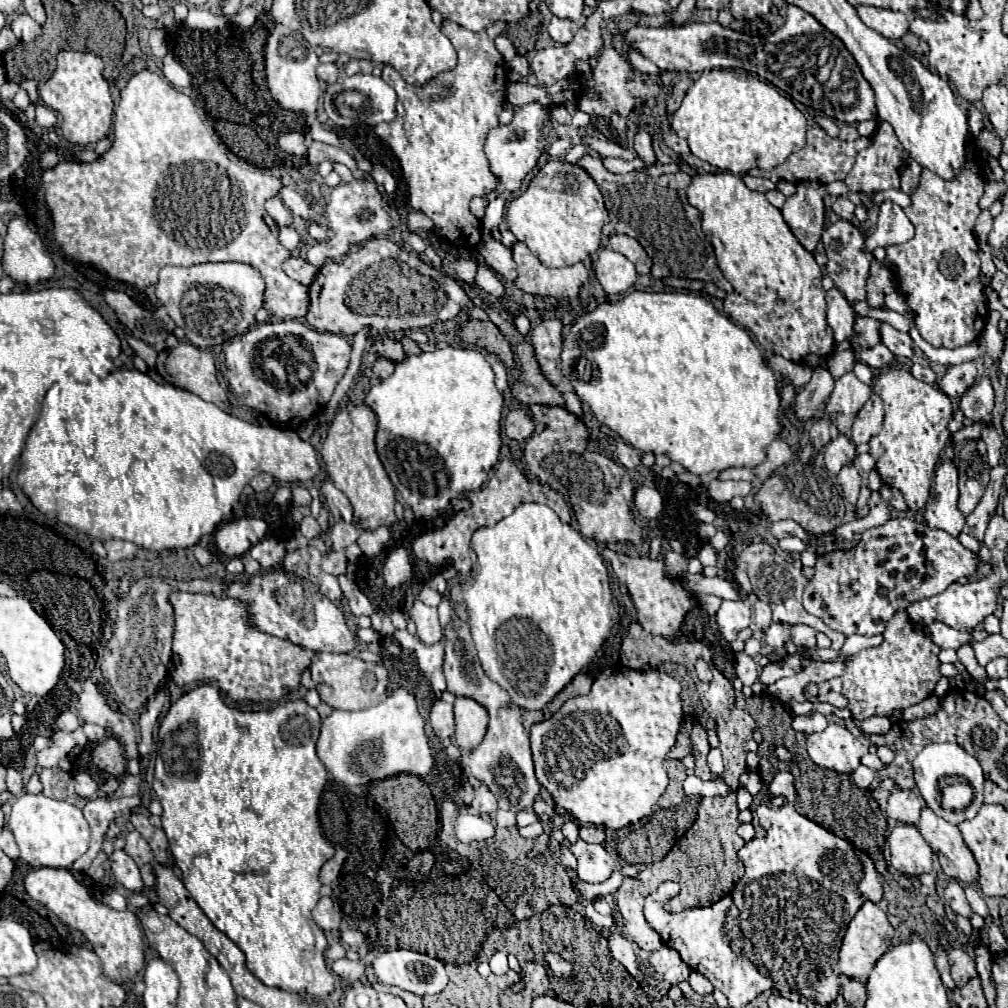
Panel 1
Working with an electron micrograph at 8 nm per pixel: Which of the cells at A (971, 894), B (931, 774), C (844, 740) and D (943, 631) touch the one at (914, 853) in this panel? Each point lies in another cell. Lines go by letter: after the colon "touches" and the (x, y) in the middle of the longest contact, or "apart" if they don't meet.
A: apart
B: apart
C: apart
D: apart

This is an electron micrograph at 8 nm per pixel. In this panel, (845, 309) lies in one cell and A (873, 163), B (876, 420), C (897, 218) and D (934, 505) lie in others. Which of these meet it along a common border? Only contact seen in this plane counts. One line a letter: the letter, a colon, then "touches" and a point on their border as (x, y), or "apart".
A: apart
B: apart
C: apart
D: apart

